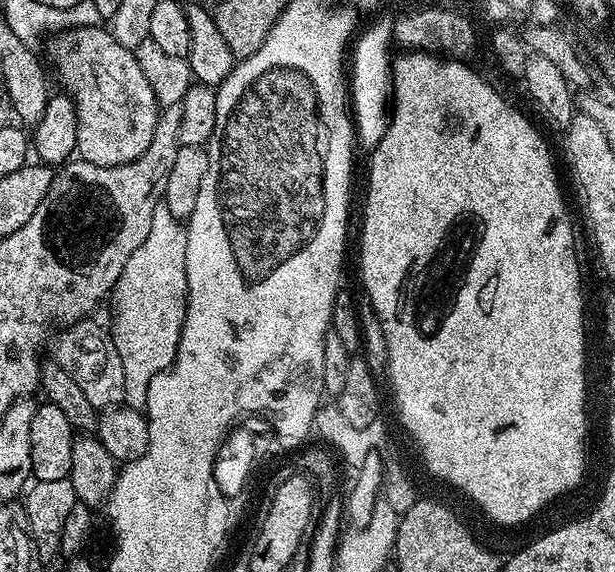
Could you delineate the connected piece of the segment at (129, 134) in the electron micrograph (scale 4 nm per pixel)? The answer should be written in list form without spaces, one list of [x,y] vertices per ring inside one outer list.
[[[79,26],[68,32],[63,40],[53,44],[49,55],[53,58],[53,67],[57,70],[57,79],[73,100],[77,110],[77,149],[80,162],[91,165],[123,165],[140,157],[151,145],[157,128],[159,104],[151,89],[151,81],[143,77],[143,69],[139,69],[136,54],[130,48],[119,45],[115,41],[112,30],[104,26]]]

